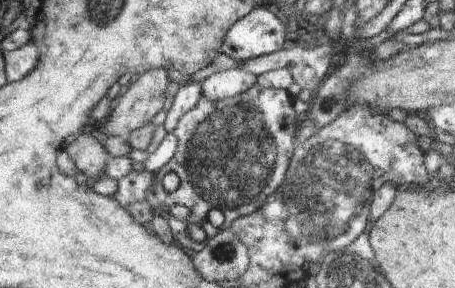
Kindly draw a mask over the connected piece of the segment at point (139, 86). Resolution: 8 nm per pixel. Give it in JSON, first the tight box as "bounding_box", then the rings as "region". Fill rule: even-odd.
{"bounding_box":[101,68,170,138],"region":[[[164,68],[151,69],[140,74],[135,82],[131,82],[128,90],[114,101],[110,116],[101,124],[103,133],[107,136],[127,138],[130,132],[151,123],[165,102],[165,88],[170,82],[167,72]]]}

